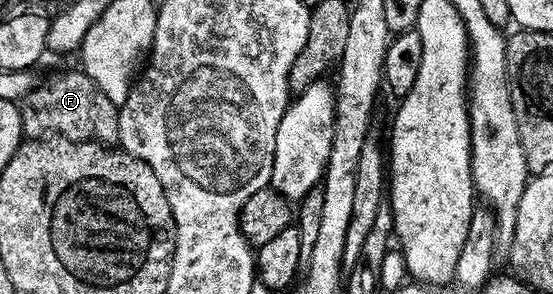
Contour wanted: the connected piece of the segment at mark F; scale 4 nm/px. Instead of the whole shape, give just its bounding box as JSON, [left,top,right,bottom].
[18,70,120,146]

